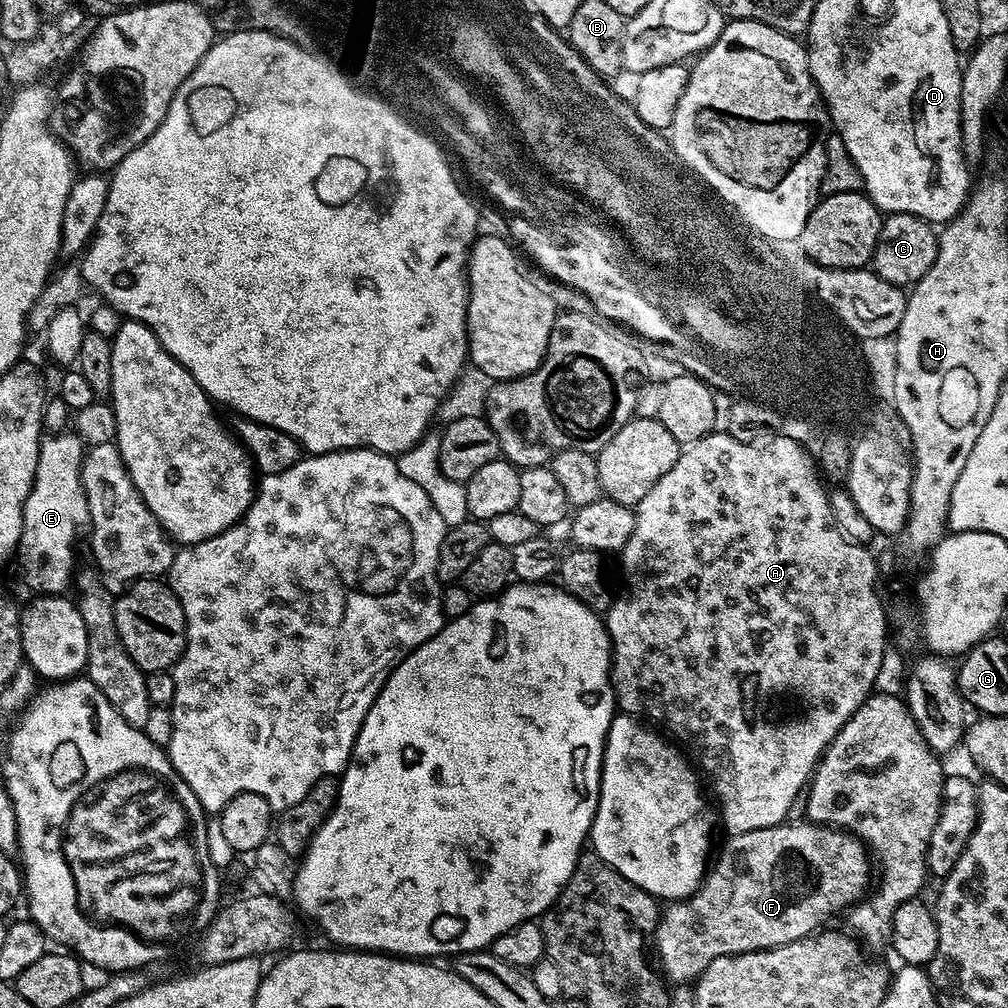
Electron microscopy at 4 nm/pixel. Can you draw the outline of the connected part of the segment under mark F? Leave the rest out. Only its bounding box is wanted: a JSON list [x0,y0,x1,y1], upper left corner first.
[654,823,874,986]

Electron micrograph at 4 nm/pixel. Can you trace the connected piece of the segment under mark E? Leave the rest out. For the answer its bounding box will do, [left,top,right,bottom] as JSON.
[18,430,86,596]

